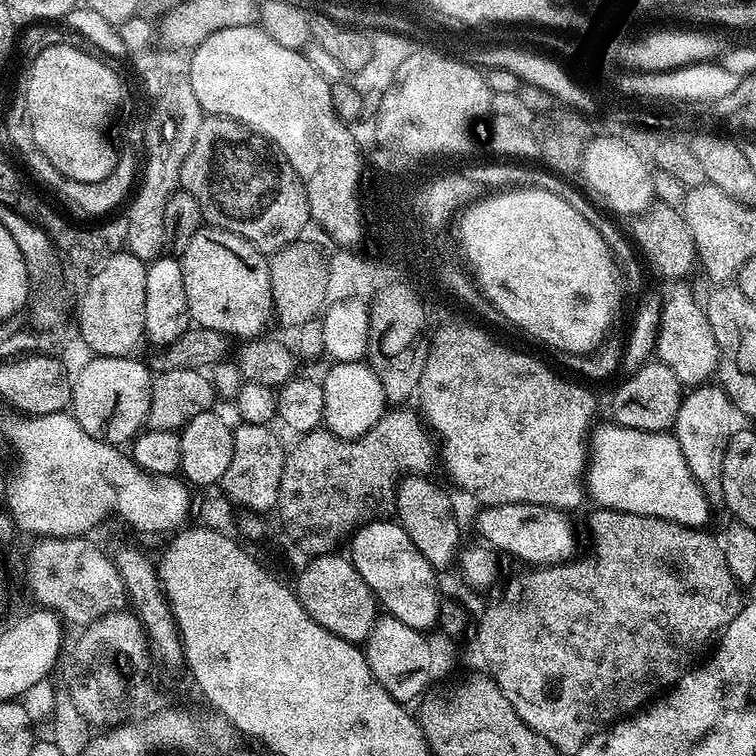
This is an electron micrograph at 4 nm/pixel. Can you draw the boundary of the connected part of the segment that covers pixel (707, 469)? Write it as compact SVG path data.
M719 386L693 387L678 406L674 435L678 446L682 446L682 458L686 458L686 466L690 466L690 474L694 476L694 482L700 487L709 505L723 505L722 458L730 438L745 424L746 417L734 407Z

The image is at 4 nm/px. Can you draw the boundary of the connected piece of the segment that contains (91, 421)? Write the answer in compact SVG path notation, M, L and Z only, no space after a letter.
M93 355L92 360L88 360L81 366L77 372L74 372L74 379L72 381L72 403L70 405L71 415L76 417L77 422L82 426L82 430L86 430L86 434L90 434L99 440L105 440L107 444L114 444L117 446L124 446L129 443L145 427L148 410L150 408L150 394L152 393L152 381L154 379L153 373L148 373L148 368L140 360L132 360L131 355L126 356L97 356Z

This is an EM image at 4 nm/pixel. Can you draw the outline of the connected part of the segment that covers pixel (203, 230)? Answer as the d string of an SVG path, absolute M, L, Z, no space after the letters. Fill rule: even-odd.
M201 226L179 257L186 282L188 315L193 325L219 332L221 337L256 338L274 316L270 270L265 253L248 240L221 228Z

